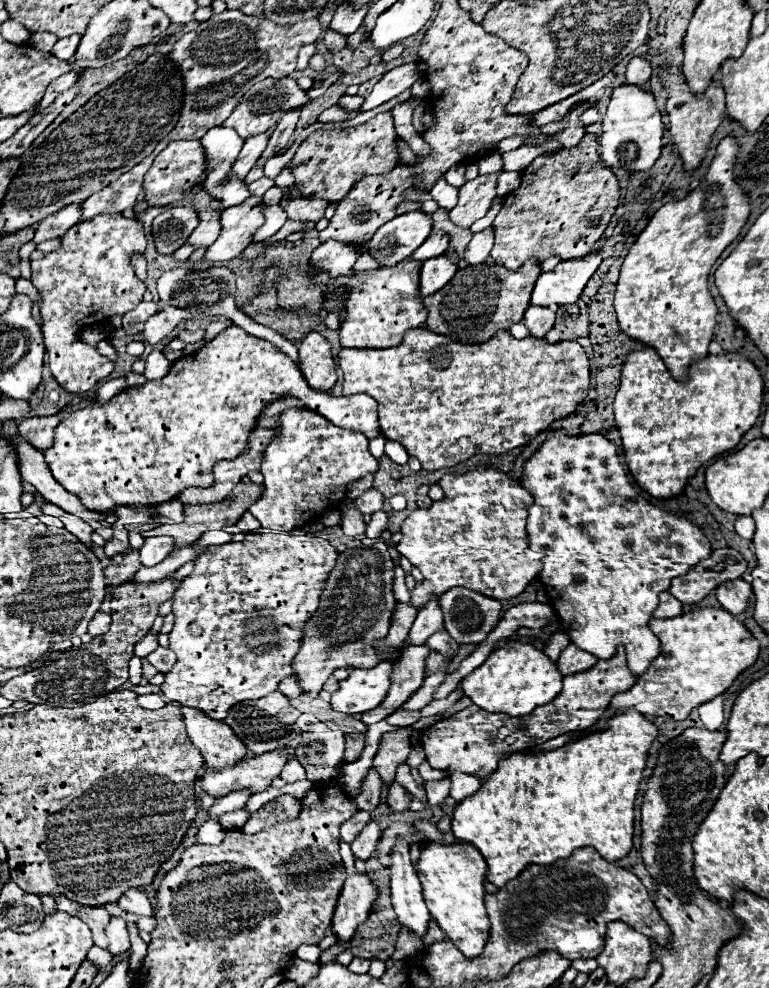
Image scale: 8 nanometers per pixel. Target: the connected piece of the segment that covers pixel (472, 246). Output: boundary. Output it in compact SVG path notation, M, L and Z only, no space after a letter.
M490 226L490 230L478 232L478 240L470 240L466 254L464 254L464 262L472 266L482 264L490 256L492 246L494 246L494 228Z

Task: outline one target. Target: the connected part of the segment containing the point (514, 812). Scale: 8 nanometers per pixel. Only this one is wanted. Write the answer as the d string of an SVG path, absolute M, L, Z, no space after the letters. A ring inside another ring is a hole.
M624 710L624 712L618 712L618 716L612 716L608 720L608 730L604 732L592 732L592 734L586 734L586 736L578 736L576 740L568 742L566 746L558 748L558 750L552 750L552 752L538 752L538 754L522 754L522 752L516 752L504 760L500 760L500 766L496 772L492 772L480 786L480 790L468 798L464 798L462 802L456 804L454 808L454 818L452 818L452 832L458 840L462 842L470 842L472 846L476 846L480 850L480 854L484 856L486 864L488 864L488 880L502 888L506 886L508 880L516 878L524 868L528 868L530 864L552 864L560 858L566 858L570 856L574 850L578 848L584 848L584 846L592 846L594 850L600 852L600 856L608 862L618 862L622 860L624 856L628 856L628 852L632 850L632 838L634 838L634 800L638 796L638 788L640 788L640 782L642 782L642 770L646 768L646 760L648 760L648 750L652 746L652 742L656 740L658 736L658 728L648 722L642 714L638 712L632 712L632 710Z

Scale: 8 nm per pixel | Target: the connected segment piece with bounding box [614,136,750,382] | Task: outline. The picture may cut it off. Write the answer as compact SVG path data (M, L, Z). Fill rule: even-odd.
M726 136L718 148L716 156L708 168L708 174L696 190L692 190L684 200L674 200L664 204L648 222L644 232L632 244L624 264L620 268L620 278L614 296L614 310L618 316L620 330L632 340L642 342L644 346L654 348L670 374L684 382L688 378L688 368L708 356L708 344L714 338L716 326L716 304L708 292L708 274L726 246L740 234L744 222L750 214L748 196L742 194L742 188L734 182L734 160L738 154L738 142L732 136Z

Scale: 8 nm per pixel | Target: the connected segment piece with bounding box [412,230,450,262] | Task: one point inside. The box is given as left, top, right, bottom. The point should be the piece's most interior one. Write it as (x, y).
(438, 241)

